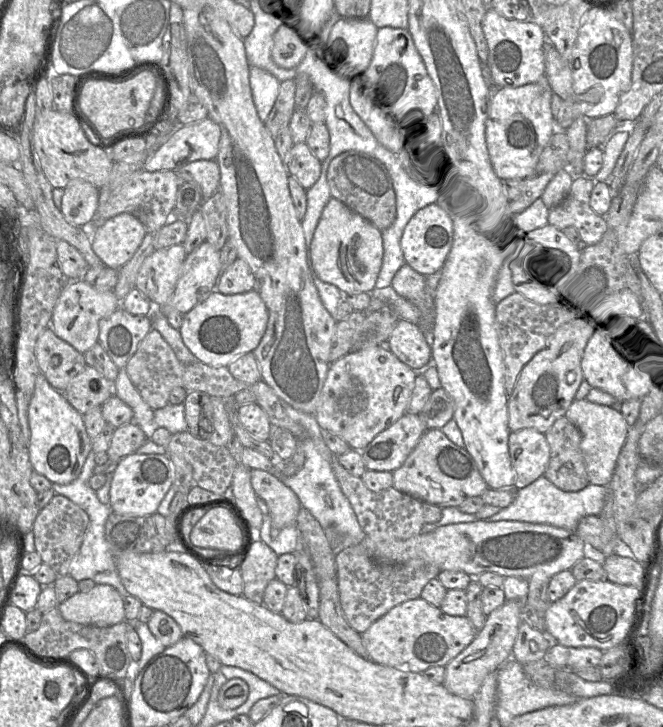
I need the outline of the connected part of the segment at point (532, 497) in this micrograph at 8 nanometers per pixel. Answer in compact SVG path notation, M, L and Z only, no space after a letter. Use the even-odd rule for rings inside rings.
M540 476L530 485L518 489L513 502L499 512L487 518L489 521L522 521L547 524L569 531L576 531L579 520L588 515L600 515L607 498L607 486L589 483L584 489L566 492L557 488L545 476Z

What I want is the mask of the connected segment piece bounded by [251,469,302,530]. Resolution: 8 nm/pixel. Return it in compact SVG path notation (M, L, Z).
M251 469L251 485L269 510L272 528L295 525L301 504L296 494L273 472Z

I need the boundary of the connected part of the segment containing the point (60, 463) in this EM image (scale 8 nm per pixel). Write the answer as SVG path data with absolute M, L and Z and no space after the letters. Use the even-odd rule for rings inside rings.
M41 372L36 377L34 393L29 403L28 423L28 452L33 470L51 483L66 485L74 481L92 450L92 441L86 432L83 415L69 404L62 392L49 384Z

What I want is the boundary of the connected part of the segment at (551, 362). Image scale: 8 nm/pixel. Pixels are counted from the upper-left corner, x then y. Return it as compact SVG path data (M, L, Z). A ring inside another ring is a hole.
M625 291L609 297L591 316L565 325L551 336L547 345L523 367L508 397L510 431L528 428L545 434L558 418L566 414L584 380L581 359L589 339L599 328L617 320L640 320L638 303Z

